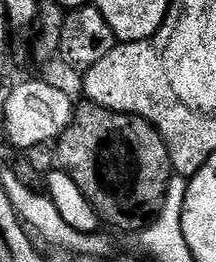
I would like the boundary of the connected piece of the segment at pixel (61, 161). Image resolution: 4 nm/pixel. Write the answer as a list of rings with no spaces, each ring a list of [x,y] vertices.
[[[82,102],[73,112],[73,121],[55,141],[56,166],[83,189],[83,197],[95,209],[102,224],[110,223],[121,231],[140,233],[156,219],[163,209],[169,192],[169,181],[175,172],[169,160],[169,150],[155,127],[137,115],[98,107],[95,103]]]

